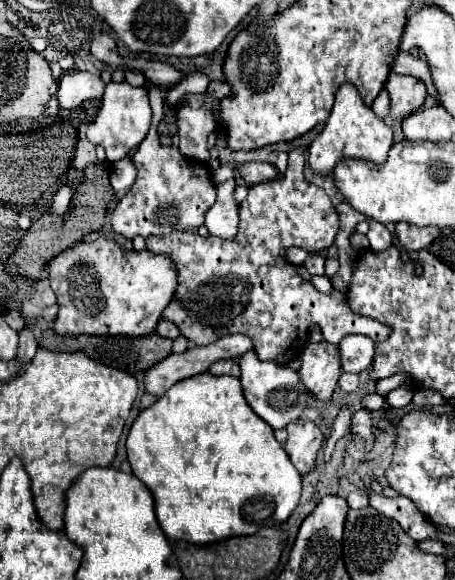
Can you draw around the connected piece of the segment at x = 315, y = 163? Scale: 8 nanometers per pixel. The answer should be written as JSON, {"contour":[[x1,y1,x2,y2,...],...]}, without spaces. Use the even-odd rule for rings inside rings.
{"contour":[[345,83,335,93,335,105,333,111,325,123,325,129,315,137,315,141,309,147,309,165,319,175,329,175,341,157,355,157,365,159,373,163,387,161,387,153,393,145,393,131,391,127,373,113,371,107,367,107,361,101,361,95,357,93,355,85]]}

